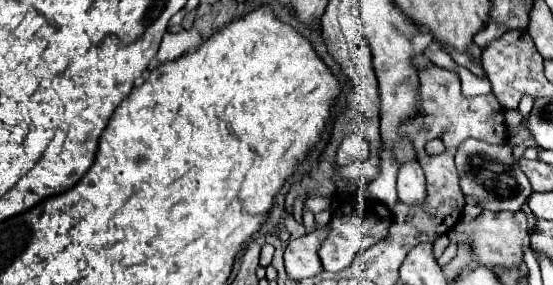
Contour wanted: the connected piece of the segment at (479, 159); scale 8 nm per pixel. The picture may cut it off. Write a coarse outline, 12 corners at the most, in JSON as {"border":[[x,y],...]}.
{"border":[[507,142],[459,146],[467,204],[517,212],[533,194]]}

